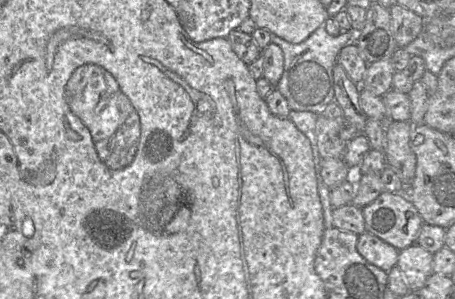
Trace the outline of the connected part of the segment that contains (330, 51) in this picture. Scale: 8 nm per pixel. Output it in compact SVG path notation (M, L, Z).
M324 22L307 39L297 44L290 43L271 33L271 42L277 44L284 55L283 73L274 87L286 98L291 108L288 118L310 141L325 229L334 227L332 216L334 208L330 202L330 189L325 185L321 176L321 157L315 134L317 114L321 113L329 103L335 100L333 67L338 62L340 50L356 42L356 32L359 31L351 29L342 31L338 36L332 36L326 31Z

